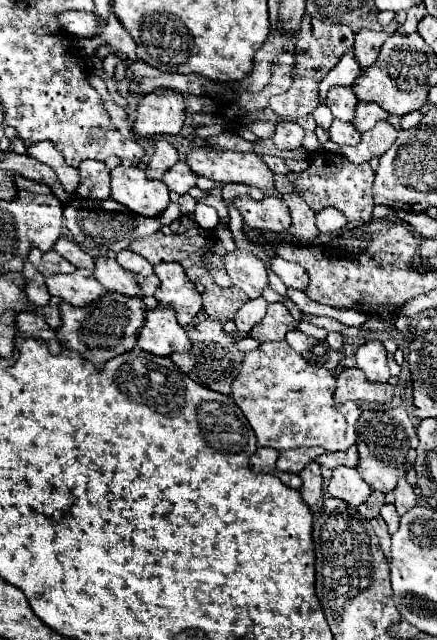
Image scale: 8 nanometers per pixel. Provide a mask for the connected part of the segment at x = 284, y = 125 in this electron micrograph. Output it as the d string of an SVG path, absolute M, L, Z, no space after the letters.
M281 121L275 125L271 139L277 149L297 149L303 141L303 129L293 121Z

